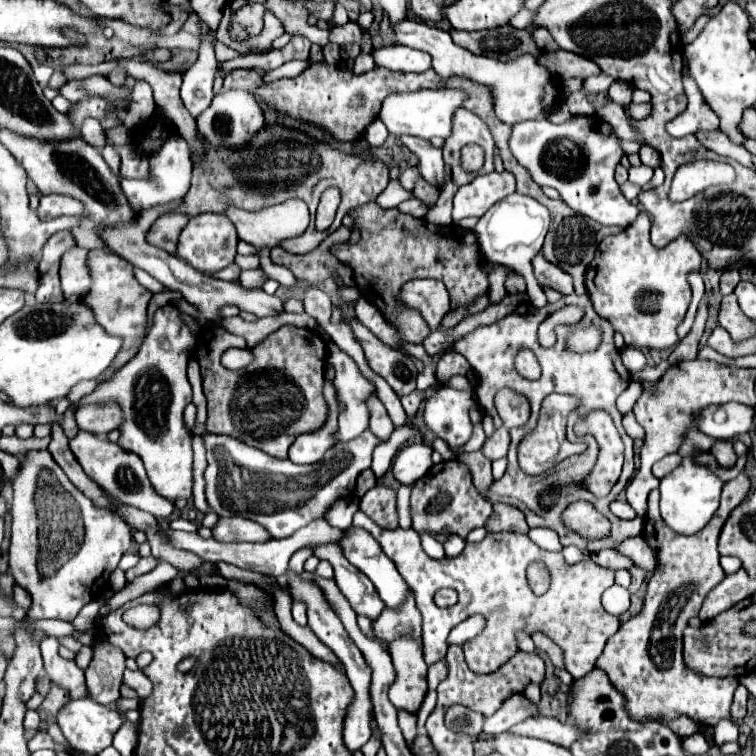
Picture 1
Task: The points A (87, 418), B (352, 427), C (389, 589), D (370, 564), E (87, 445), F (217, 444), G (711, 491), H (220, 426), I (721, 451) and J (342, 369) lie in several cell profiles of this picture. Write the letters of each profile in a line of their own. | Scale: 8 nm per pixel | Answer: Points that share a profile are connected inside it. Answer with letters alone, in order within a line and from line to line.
A
B J
C D
E
F
G
H
I

